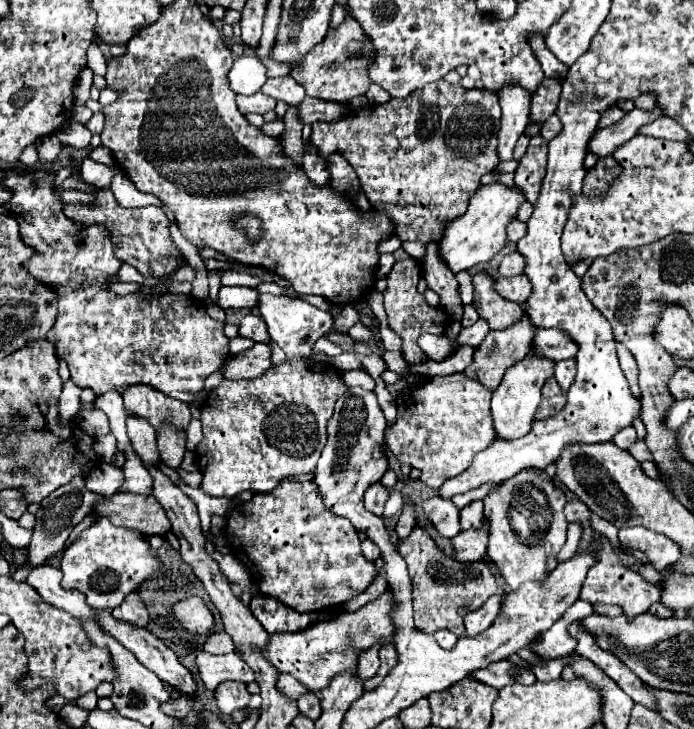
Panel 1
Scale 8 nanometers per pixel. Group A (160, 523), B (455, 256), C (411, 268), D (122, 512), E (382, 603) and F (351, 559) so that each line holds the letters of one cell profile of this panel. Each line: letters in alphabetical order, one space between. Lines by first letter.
A D
B
C
E
F

